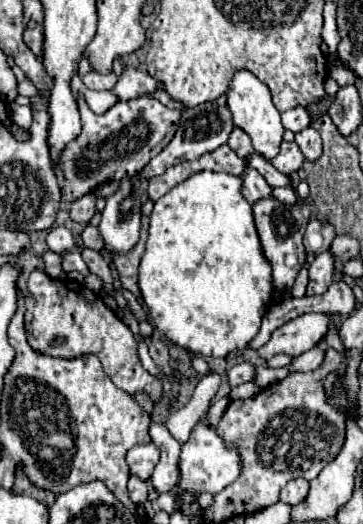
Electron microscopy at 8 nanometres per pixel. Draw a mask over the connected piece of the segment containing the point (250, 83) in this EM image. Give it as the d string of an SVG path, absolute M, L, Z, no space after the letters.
M242 70L234 74L234 80L230 82L230 92L226 96L228 96L228 108L234 118L234 126L242 128L252 138L252 146L262 158L266 160L276 158L280 152L284 126L280 122L280 112L272 104L272 96L266 84L262 84L254 74Z

